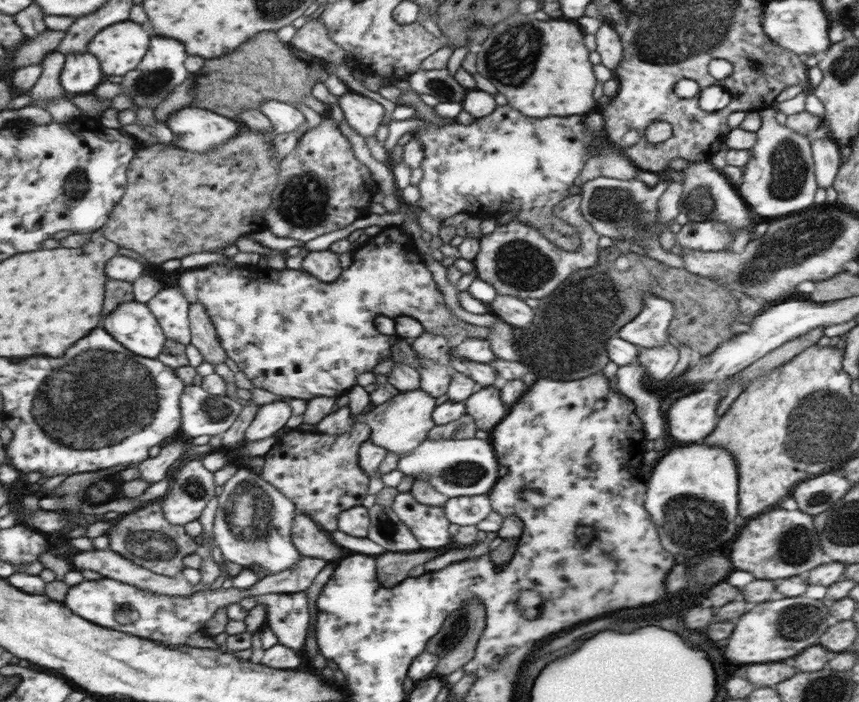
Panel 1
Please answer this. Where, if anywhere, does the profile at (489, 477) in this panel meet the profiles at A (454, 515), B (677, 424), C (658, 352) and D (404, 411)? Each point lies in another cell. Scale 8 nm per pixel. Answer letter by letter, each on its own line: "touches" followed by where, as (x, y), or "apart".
A: touches (467, 495)
B: apart
C: apart
D: touches (413, 449)

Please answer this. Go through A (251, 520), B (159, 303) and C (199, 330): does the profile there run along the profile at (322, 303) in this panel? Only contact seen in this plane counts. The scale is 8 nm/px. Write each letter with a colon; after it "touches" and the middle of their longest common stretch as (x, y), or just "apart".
A: apart
B: touches (184, 294)
C: touches (214, 324)

